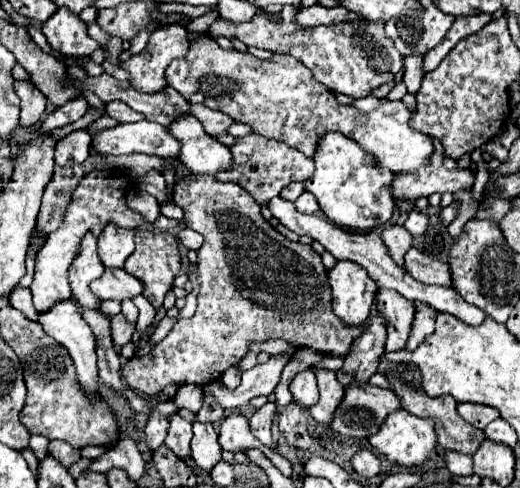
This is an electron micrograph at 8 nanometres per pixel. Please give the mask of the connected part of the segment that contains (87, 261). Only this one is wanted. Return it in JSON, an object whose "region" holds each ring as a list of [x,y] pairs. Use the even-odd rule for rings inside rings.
{"region":[[[86,234],[86,238],[82,240],[80,254],[70,266],[70,288],[72,288],[72,296],[78,300],[80,306],[90,310],[100,310],[102,300],[98,300],[92,294],[90,282],[100,278],[102,272],[104,266],[100,264],[96,254],[96,238],[92,234]]]}

